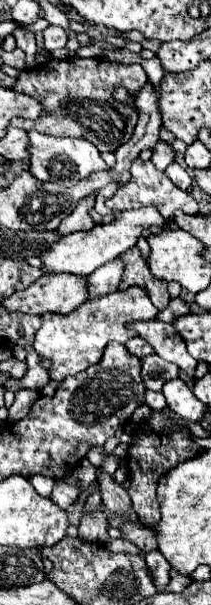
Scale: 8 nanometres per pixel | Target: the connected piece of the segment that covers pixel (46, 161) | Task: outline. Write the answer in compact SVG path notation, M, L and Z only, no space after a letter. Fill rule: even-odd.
M30 131L30 173L40 179L40 181L70 181L70 183L78 183L82 179L88 179L92 173L96 171L106 171L108 165L104 163L104 159L100 157L100 153L96 151L96 147L92 143L88 143L86 139L72 139L72 137L50 137L50 135L42 135L38 131Z

